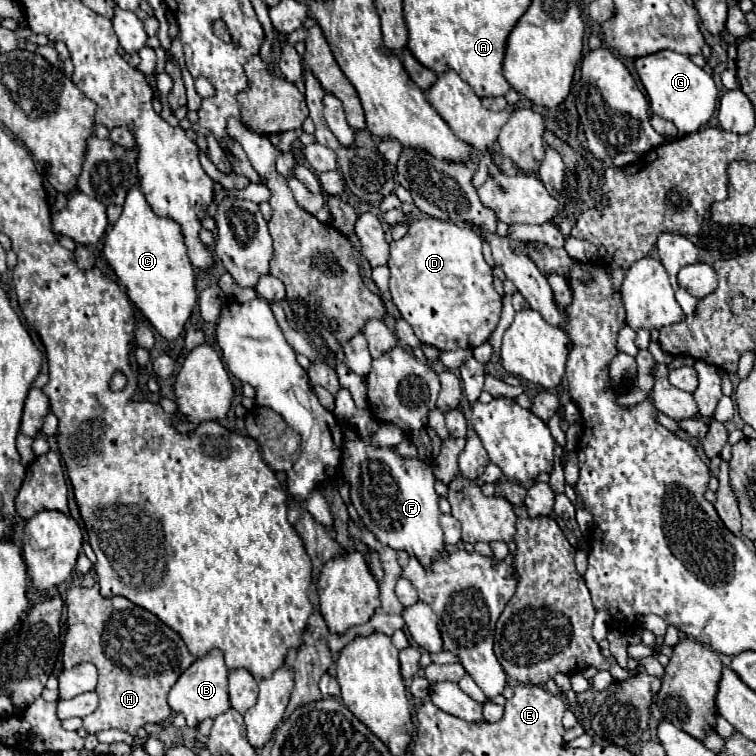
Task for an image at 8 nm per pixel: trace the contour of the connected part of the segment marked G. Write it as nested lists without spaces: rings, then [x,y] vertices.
[[[658,51],[654,55],[646,55],[636,59],[636,73],[648,93],[650,109],[654,115],[672,121],[682,135],[696,133],[716,109],[718,89],[714,79],[704,73],[704,69],[696,67],[688,55],[676,51]]]

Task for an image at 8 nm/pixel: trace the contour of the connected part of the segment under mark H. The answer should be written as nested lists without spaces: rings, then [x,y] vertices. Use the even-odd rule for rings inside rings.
[[[94,583],[90,589],[74,587],[66,593],[66,641],[64,641],[64,667],[72,669],[78,663],[94,663],[98,669],[98,687],[96,693],[100,697],[98,709],[84,719],[84,729],[88,733],[104,731],[104,729],[120,729],[130,735],[136,735],[140,727],[146,723],[162,723],[172,715],[170,705],[166,703],[166,695],[170,687],[178,681],[178,677],[196,661],[196,657],[186,649],[182,637],[166,627],[156,615],[146,609],[134,605],[126,597],[102,597],[98,585]]]

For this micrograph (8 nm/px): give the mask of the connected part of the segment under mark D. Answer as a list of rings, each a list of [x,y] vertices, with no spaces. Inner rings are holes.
[[[418,219],[410,223],[410,231],[390,243],[390,295],[398,307],[402,319],[412,325],[416,337],[440,351],[474,349],[488,341],[490,333],[498,325],[502,299],[494,291],[492,267],[482,257],[482,239],[470,227],[458,227],[452,221],[442,219]]]

